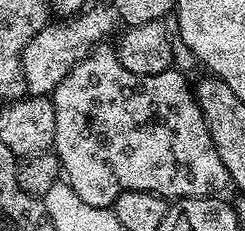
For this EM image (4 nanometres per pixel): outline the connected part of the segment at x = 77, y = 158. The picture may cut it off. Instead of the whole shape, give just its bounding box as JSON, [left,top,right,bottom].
[53,46,229,208]

